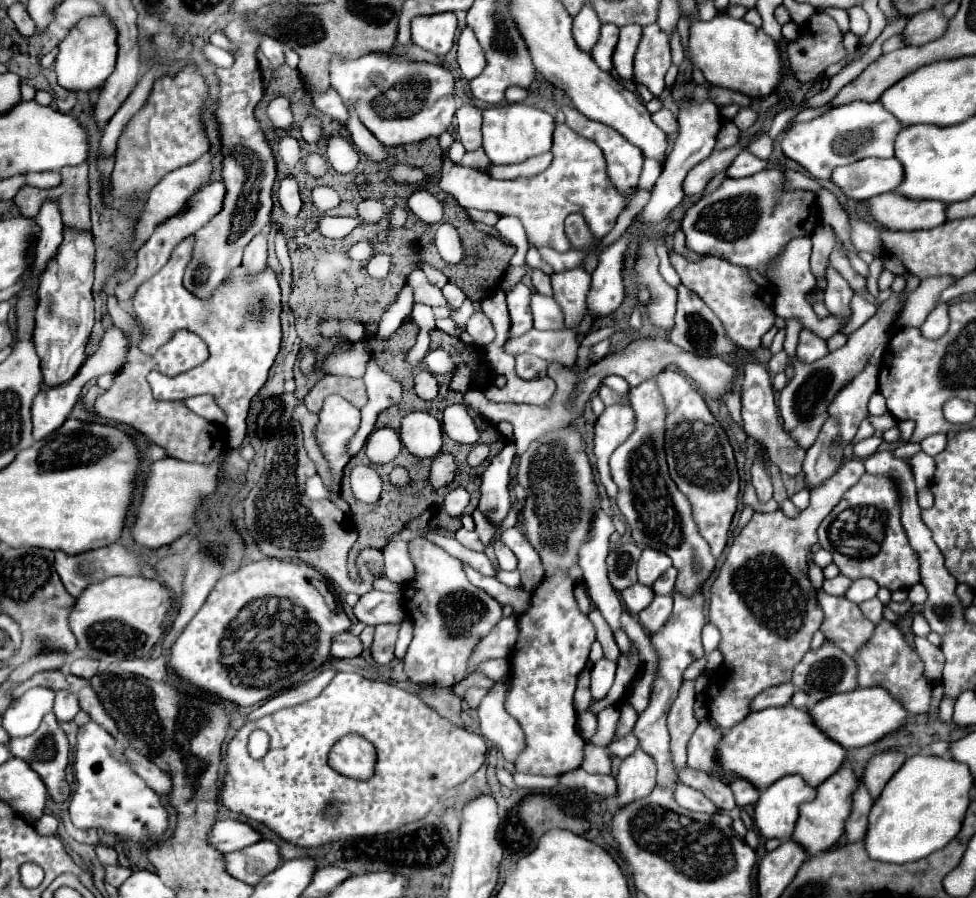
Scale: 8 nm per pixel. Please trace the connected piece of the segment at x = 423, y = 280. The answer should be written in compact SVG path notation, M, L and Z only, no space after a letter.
M417 267L413 269L413 273L407 277L407 285L413 287L414 304L422 303L431 305L431 307L439 307L439 305L447 307L447 301L445 301L441 289L431 285L421 269L417 269Z

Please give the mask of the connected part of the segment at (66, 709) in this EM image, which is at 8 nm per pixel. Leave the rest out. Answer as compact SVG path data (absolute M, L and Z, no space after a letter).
M59 691L55 699L57 721L71 721L79 713L79 699L71 691Z

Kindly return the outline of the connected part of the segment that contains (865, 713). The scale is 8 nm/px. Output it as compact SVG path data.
M867 687L867 689L855 689L851 693L839 693L831 695L819 703L815 703L809 709L813 721L829 733L835 741L839 741L845 749L865 747L871 743L877 743L889 733L895 733L907 725L907 709L899 705L899 701L883 687Z

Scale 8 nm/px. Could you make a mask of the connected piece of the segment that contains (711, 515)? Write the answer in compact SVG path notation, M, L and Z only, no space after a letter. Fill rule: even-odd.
M663 371L657 375L657 381L667 405L665 445L671 479L689 497L699 533L711 545L713 557L719 559L727 545L727 533L739 499L739 473L733 447L725 429L711 415L705 399L691 389L691 383L681 373Z

